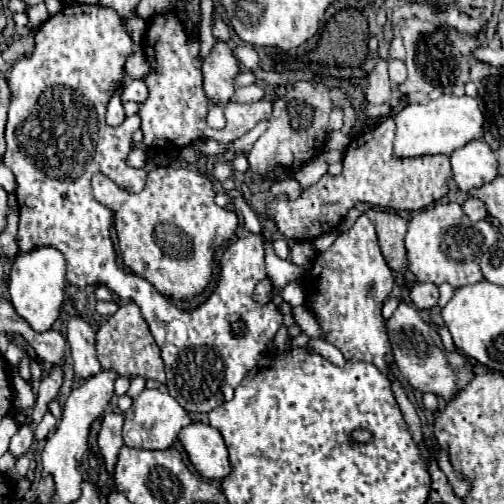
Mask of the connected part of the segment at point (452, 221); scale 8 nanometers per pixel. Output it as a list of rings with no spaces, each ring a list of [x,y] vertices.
[[[458,202],[436,204],[430,210],[422,210],[408,222],[406,250],[410,272],[418,282],[432,282],[436,286],[448,282],[456,288],[476,284],[484,276],[480,272],[480,256],[498,240],[498,230],[488,222],[472,222],[464,214]]]

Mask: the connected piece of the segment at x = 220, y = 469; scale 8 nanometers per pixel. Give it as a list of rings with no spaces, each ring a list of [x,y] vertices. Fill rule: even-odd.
[[[196,422],[186,426],[180,432],[180,442],[202,478],[224,480],[232,472],[222,434],[210,424]]]

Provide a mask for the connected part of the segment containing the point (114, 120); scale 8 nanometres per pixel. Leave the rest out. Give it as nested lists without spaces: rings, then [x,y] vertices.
[[[124,84],[114,88],[114,94],[106,104],[106,124],[110,124],[110,126],[120,126],[124,122],[124,118],[126,118],[124,108],[122,108],[122,100],[120,100],[122,90],[124,90]]]

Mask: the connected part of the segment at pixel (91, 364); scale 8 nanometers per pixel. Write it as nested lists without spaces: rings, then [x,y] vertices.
[[[72,318],[68,322],[68,344],[72,350],[72,366],[76,378],[88,380],[102,370],[96,358],[94,330],[84,318]]]

